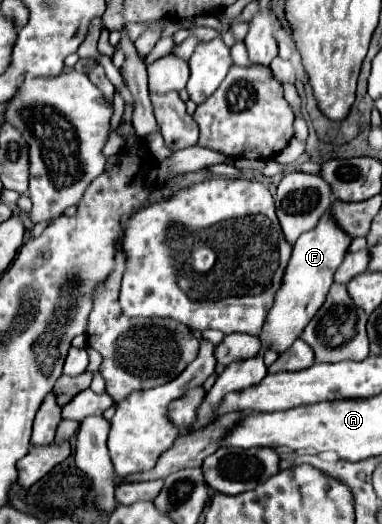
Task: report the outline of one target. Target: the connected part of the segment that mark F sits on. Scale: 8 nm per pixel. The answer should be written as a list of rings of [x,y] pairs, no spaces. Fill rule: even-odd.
[[[324,213],[320,223],[312,231],[306,231],[298,237],[298,241],[292,247],[290,263],[286,265],[286,271],[282,277],[282,287],[278,289],[274,297],[274,305],[270,307],[264,319],[262,331],[258,335],[262,345],[266,345],[276,353],[284,353],[300,337],[304,327],[310,323],[312,315],[322,307],[326,293],[334,283],[332,279],[334,271],[342,263],[350,241],[352,239],[338,229],[330,213]]]

